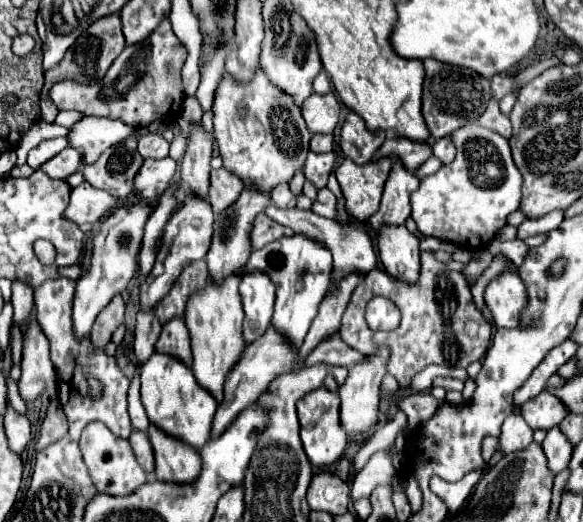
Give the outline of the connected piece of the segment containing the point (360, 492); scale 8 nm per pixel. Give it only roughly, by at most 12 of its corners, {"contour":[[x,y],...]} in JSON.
{"contour":[[377,452],[353,480],[353,500],[395,478],[389,452]]}

